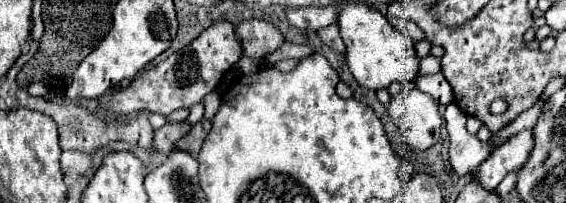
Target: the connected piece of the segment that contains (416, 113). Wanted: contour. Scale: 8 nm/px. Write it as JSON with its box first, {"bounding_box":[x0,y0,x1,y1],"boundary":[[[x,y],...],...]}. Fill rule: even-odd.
{"bounding_box":[388,88,442,150],"boundary":[[[414,88],[398,98],[392,96],[388,114],[410,148],[428,150],[440,140],[442,116],[438,112],[438,102],[428,94]]]}

